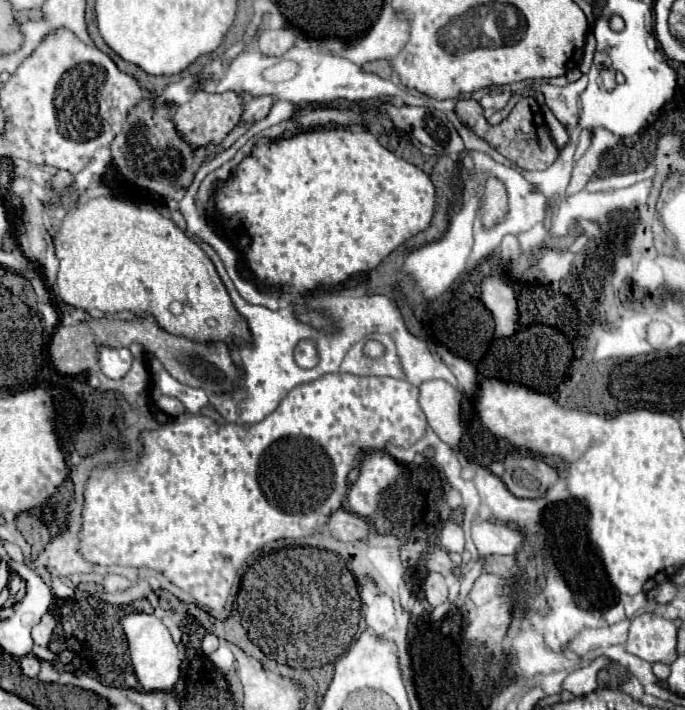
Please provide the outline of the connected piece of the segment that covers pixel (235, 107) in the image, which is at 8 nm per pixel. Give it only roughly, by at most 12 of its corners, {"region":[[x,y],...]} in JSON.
{"region":[[195,91],[177,105],[193,147],[221,143],[241,121],[243,95]]}

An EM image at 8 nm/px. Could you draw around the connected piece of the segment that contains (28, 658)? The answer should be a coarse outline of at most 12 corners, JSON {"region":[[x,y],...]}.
{"region":[[33,653],[21,659],[27,677],[37,677],[39,659]]}

